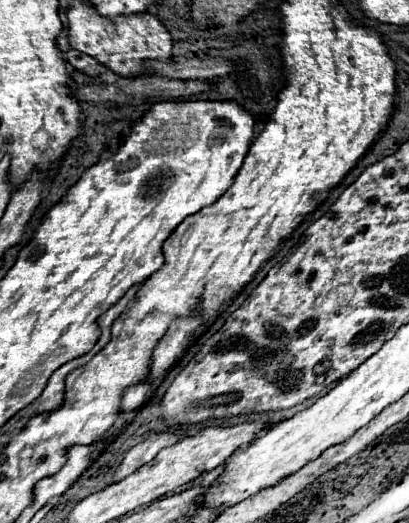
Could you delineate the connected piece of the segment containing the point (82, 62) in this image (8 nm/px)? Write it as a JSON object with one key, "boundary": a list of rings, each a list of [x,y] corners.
{"boundary":[[[76,56],[76,58],[70,58],[70,60],[66,60],[72,68],[76,68],[76,70],[80,70],[80,72],[86,72],[86,74],[90,74],[90,76],[98,76],[98,74],[102,74],[106,68],[104,66],[100,66],[100,62],[96,60],[96,58],[90,58],[90,56]]]}

